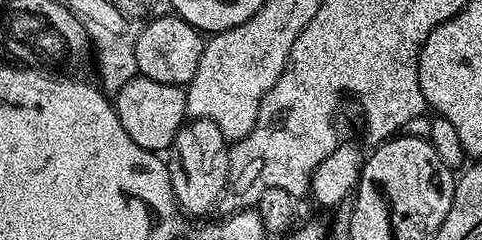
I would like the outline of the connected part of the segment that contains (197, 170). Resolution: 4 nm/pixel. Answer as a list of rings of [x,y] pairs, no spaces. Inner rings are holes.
[[[191,119],[182,125],[176,134],[174,143],[168,149],[168,167],[170,169],[170,181],[172,182],[172,194],[176,198],[179,208],[187,217],[202,216],[214,208],[214,203],[221,198],[222,192],[227,191],[230,182],[230,150],[232,144],[211,120]]]

